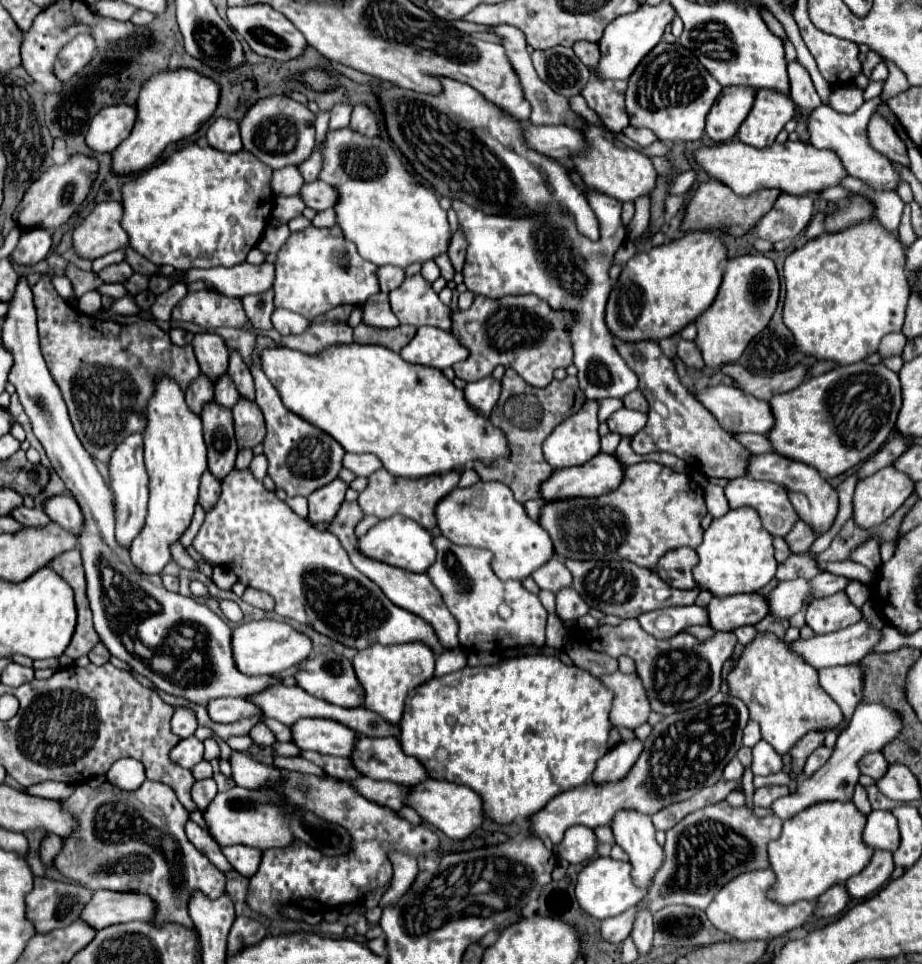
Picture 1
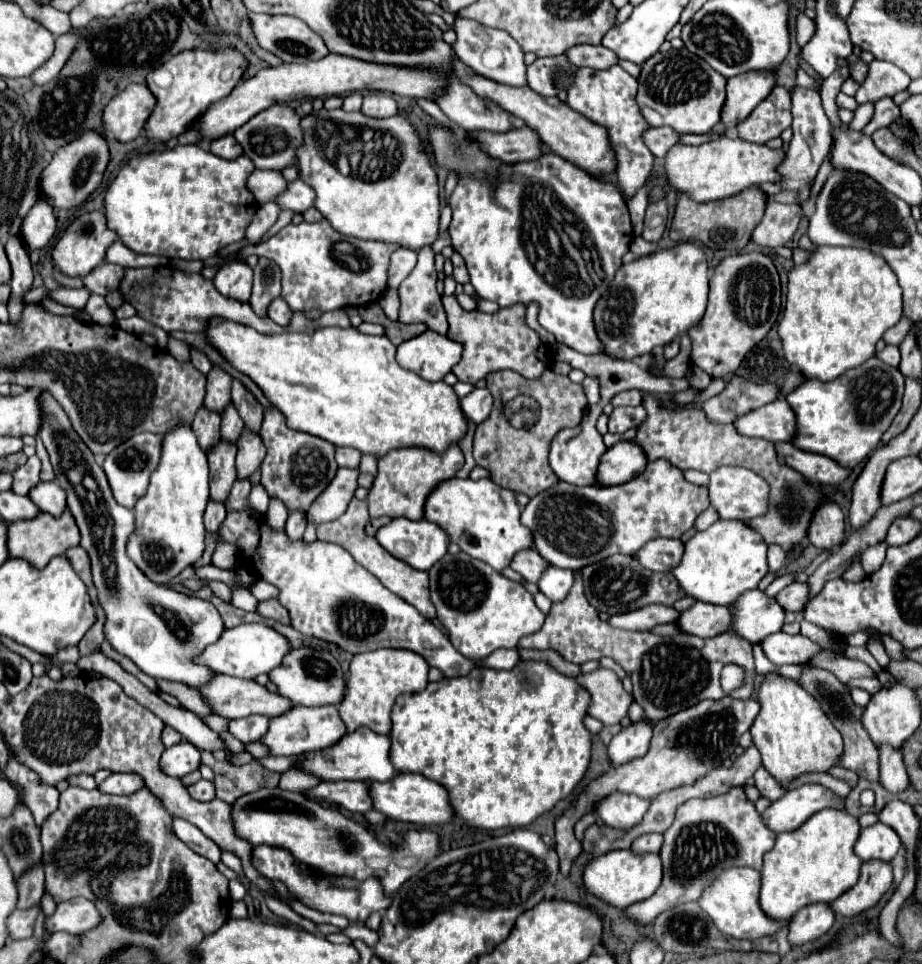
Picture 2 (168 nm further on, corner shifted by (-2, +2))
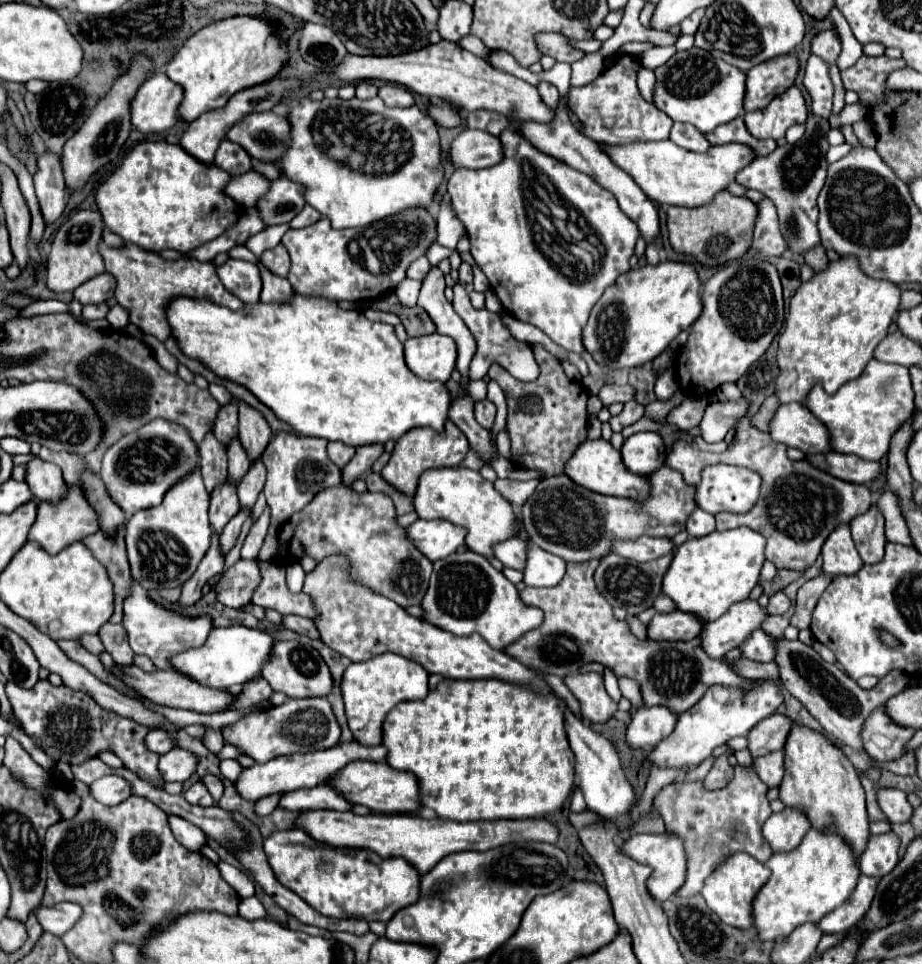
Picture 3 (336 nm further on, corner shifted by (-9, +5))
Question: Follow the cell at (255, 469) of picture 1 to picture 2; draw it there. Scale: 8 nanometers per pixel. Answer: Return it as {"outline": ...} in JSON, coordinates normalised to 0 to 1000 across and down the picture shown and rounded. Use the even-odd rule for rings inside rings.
{"outline":[[[282,500],[273,504],[273,510],[271,510],[271,521],[273,521],[273,525],[275,525],[278,529],[289,531],[289,527],[291,527],[291,510],[286,508],[286,504],[284,504]]]}

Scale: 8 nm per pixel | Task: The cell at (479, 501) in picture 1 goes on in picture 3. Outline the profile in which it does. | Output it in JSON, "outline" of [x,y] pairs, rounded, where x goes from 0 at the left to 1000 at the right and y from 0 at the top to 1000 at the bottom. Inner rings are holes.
{"outline":[[[480,484],[465,487],[454,495],[452,509],[448,513],[448,526],[457,538],[485,538],[500,547],[507,547],[507,567],[520,576],[535,576],[533,567],[541,561],[559,557],[559,530],[550,518],[526,499],[520,489],[507,484]]]}

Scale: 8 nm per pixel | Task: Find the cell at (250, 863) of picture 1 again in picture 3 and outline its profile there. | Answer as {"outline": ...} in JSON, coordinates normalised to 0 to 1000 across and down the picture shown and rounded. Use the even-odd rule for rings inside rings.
{"outline":[[[329,860],[296,862],[285,872],[285,883],[303,916],[320,924],[329,935],[333,935],[352,951],[420,957],[433,943],[454,933],[457,908],[435,889],[413,891],[407,883],[400,881],[385,881],[383,887],[371,880],[348,879]]]}

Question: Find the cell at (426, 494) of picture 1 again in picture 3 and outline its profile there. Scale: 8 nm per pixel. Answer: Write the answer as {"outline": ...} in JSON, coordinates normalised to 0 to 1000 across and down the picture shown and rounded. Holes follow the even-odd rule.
{"outline":[[[489,435],[485,437],[485,443],[480,445],[480,451],[476,451],[476,447],[467,447],[467,443],[450,443],[450,447],[441,447],[441,451],[437,451],[431,462],[428,468],[424,472],[424,478],[418,482],[418,487],[413,489],[413,493],[418,495],[418,499],[422,499],[426,505],[431,505],[433,509],[437,509],[439,513],[448,513],[450,505],[452,505],[452,497],[459,489],[463,487],[472,487],[472,484],[487,484],[487,482],[500,482],[504,472],[509,468],[509,460],[507,453],[498,447],[498,443],[493,443],[493,439],[489,439]]]}

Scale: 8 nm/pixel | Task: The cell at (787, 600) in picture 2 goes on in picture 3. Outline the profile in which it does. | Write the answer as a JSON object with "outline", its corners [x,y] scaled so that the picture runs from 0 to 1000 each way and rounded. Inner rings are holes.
{"outline":[[[845,613],[838,619],[834,619],[832,636],[836,636],[836,638],[849,638],[856,630],[858,630],[858,623],[854,621],[854,617],[849,613]]]}

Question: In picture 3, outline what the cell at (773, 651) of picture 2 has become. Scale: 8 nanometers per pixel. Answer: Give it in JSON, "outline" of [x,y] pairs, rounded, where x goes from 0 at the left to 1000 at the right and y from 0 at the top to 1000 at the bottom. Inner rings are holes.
{"outline":[[[828,652],[815,657],[815,663],[810,663],[810,667],[804,667],[802,673],[804,673],[804,682],[815,684],[815,686],[834,688],[841,684],[838,661],[834,657],[830,657]]]}

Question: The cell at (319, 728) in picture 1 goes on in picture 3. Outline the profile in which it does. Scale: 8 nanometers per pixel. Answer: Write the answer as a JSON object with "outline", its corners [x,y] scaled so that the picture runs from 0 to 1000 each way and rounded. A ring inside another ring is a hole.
{"outline":[[[350,723],[311,725],[303,733],[279,735],[274,740],[264,742],[253,752],[244,752],[240,760],[246,773],[253,773],[264,783],[272,785],[277,791],[290,791],[292,787],[298,787],[305,783],[357,777],[357,775],[363,775],[370,765],[370,756],[363,748],[359,731]]]}

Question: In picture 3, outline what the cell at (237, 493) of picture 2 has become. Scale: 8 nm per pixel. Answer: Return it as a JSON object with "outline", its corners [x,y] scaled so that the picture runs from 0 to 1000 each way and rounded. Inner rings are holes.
{"outline":[[[259,530],[259,534],[253,538],[253,543],[248,543],[248,545],[242,549],[240,561],[238,561],[238,567],[240,567],[240,576],[242,576],[242,578],[253,570],[257,557],[259,557],[259,553],[261,553],[261,545],[266,543],[268,536],[270,536],[270,532]]]}

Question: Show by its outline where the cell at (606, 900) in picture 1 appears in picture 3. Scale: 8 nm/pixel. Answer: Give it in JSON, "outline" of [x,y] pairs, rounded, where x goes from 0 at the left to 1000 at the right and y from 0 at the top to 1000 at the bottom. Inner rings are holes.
{"outline":[[[697,864],[697,866],[687,866],[687,868],[682,868],[682,870],[678,872],[676,883],[678,883],[684,891],[708,899],[708,908],[702,912],[702,920],[704,920],[706,928],[708,928],[713,935],[723,935],[723,933],[728,933],[728,930],[736,924],[736,920],[743,916],[745,889],[743,889],[743,885],[741,885],[741,872],[734,870],[732,866],[728,866],[728,864],[715,864],[715,866]]]}

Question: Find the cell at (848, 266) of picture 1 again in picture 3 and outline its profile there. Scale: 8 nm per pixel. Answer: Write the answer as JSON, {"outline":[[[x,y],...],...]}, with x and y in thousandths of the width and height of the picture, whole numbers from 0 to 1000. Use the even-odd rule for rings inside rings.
{"outline":[[[914,267],[910,271],[899,273],[899,277],[880,291],[871,294],[858,310],[854,335],[845,348],[845,364],[843,364],[843,379],[845,391],[841,395],[841,410],[845,418],[869,418],[873,420],[875,410],[882,399],[890,397],[897,408],[906,408],[914,397],[932,391],[938,379],[947,372],[949,360],[956,356],[958,350],[964,345],[964,337],[975,321],[977,300],[960,289],[947,289],[932,279],[927,267]]]}

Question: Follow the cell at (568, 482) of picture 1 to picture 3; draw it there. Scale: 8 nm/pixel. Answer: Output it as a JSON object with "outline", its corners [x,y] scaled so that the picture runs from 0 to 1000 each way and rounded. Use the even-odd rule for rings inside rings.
{"outline":[[[695,447],[684,451],[674,466],[676,480],[684,491],[706,493],[721,478],[721,460],[710,447]]]}

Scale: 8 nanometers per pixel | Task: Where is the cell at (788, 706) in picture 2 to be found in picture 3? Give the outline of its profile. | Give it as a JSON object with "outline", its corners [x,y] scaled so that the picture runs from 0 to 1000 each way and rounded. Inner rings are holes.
{"outline":[[[862,752],[856,760],[851,771],[851,806],[845,816],[845,829],[851,837],[869,839],[882,860],[908,864],[925,883],[927,893],[932,893],[945,866],[938,841],[938,821],[925,791],[914,783],[914,779],[882,756]]]}

